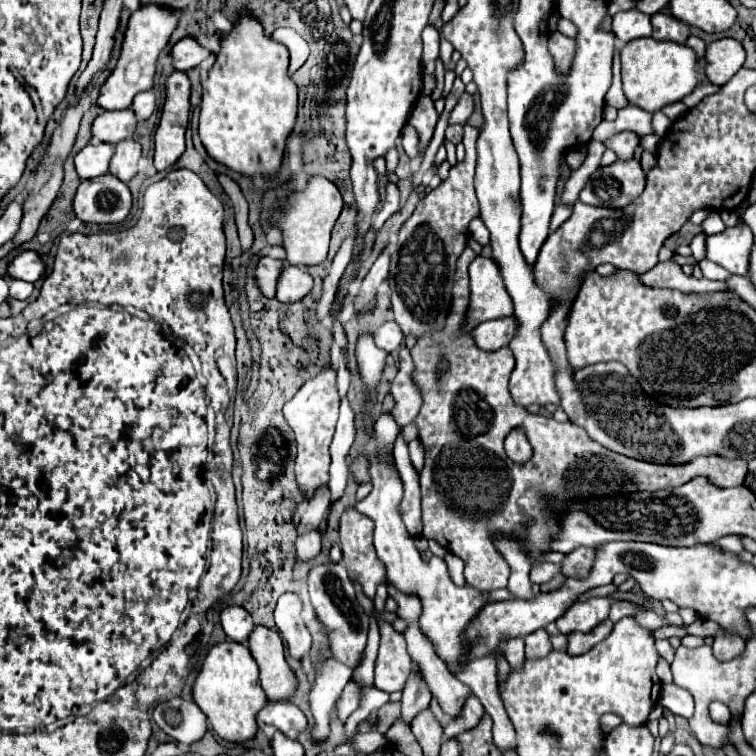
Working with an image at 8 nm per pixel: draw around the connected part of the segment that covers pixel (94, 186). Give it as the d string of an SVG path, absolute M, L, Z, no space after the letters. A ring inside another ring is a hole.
M106 173L82 181L74 197L74 213L84 223L120 223L132 209L132 195L126 183Z

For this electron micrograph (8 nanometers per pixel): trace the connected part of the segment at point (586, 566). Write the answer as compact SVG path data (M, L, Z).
M576 549L576 551L570 551L562 563L560 563L560 571L566 575L566 577L586 577L592 569L592 563L594 563L594 549Z

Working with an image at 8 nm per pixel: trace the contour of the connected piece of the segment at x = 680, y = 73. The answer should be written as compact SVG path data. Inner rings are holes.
M652 37L634 39L622 49L622 85L628 101L644 111L660 111L670 103L682 101L684 95L690 95L698 85L696 73L696 55L690 47L680 43L660 43Z

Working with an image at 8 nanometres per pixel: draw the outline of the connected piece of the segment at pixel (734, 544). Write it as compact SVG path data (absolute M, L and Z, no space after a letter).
M728 535L724 539L718 539L714 543L714 547L720 549L720 551L728 551L728 553L740 553L740 551L744 551L740 537L732 537L732 535Z

